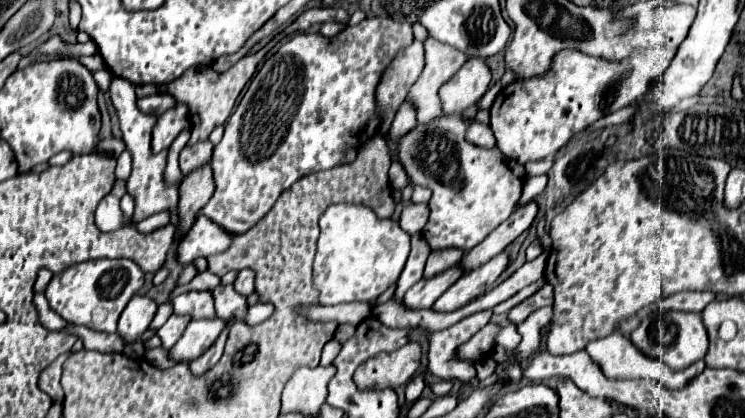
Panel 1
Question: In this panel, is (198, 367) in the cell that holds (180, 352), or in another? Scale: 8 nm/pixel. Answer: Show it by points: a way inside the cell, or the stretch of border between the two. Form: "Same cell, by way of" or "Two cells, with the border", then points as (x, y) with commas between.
Two cells, with the border (189, 365), (191, 361), (196, 360), (204, 352), (207, 352), (207, 349), (214, 344), (218, 336), (223, 332), (223, 329), (227, 327)

